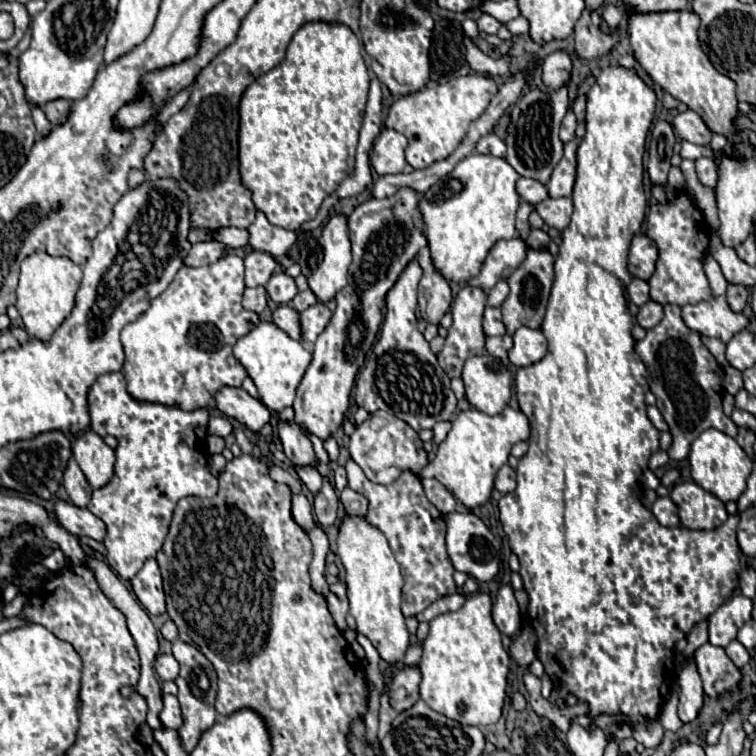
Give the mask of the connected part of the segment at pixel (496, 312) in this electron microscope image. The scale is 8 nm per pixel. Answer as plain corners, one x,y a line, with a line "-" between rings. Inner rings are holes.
486,307
486,313
484,313
484,333
486,335
506,335
506,327
502,323
500,309

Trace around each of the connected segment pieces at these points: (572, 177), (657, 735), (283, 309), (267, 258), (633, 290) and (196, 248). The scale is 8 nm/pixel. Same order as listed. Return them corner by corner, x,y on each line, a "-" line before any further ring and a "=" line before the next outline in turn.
574,137
564,145
564,157
556,165
550,181
548,181
548,195
550,197
568,197
572,195
574,181
576,181
576,147
580,145
580,137
=
658,719
654,721
646,721
646,723
638,723
632,727
634,731
634,739
638,743
642,743
644,747
658,747
662,743
662,737
664,737
664,727
660,725
=
280,305
272,311
272,321
276,327
280,327
284,333
288,333
292,339
300,341
300,321
298,313
290,305
=
250,251
244,259
244,267
246,267
246,287
258,287
258,285
266,285
270,275
274,273
276,261
272,255
264,253
264,251
=
632,279
632,283
626,287
626,291
628,291
628,297
630,297
630,301
632,303
636,303
638,307
640,305
644,305
648,299
650,299
650,287
648,287
648,283
646,281
642,281
642,279
=
206,241
206,243
196,243
184,257
184,265
188,267
202,267
218,261
222,257
224,245
218,241

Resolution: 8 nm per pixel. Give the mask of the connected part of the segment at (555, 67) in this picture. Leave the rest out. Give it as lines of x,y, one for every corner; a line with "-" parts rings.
556,51
550,53
544,63
542,63
542,83
552,89
558,91
560,87
564,87
570,81
572,75
572,59
568,57
568,53
564,51

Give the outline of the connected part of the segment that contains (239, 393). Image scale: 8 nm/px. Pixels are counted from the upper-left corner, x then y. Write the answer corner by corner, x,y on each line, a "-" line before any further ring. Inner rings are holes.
222,387
216,395
216,403
226,417
240,421
254,433
258,433
270,421
268,407
262,401
250,397
244,389

